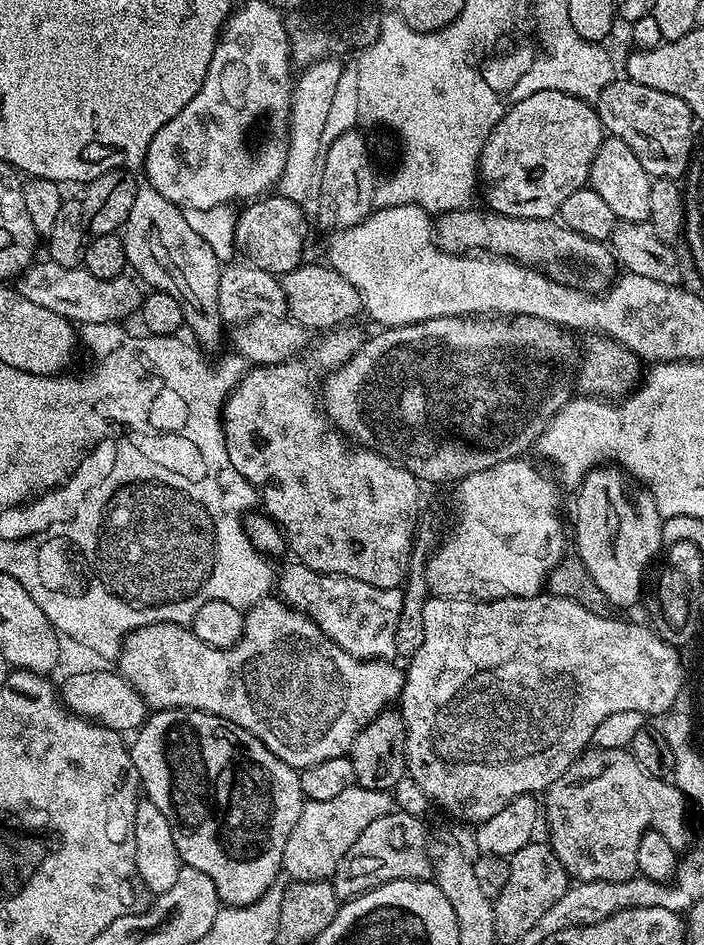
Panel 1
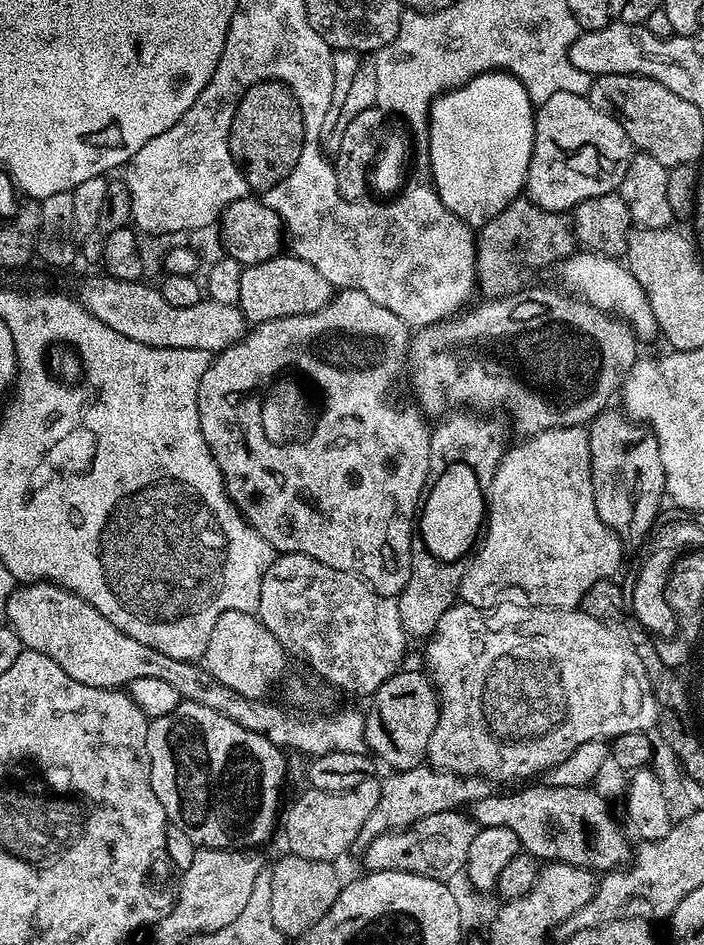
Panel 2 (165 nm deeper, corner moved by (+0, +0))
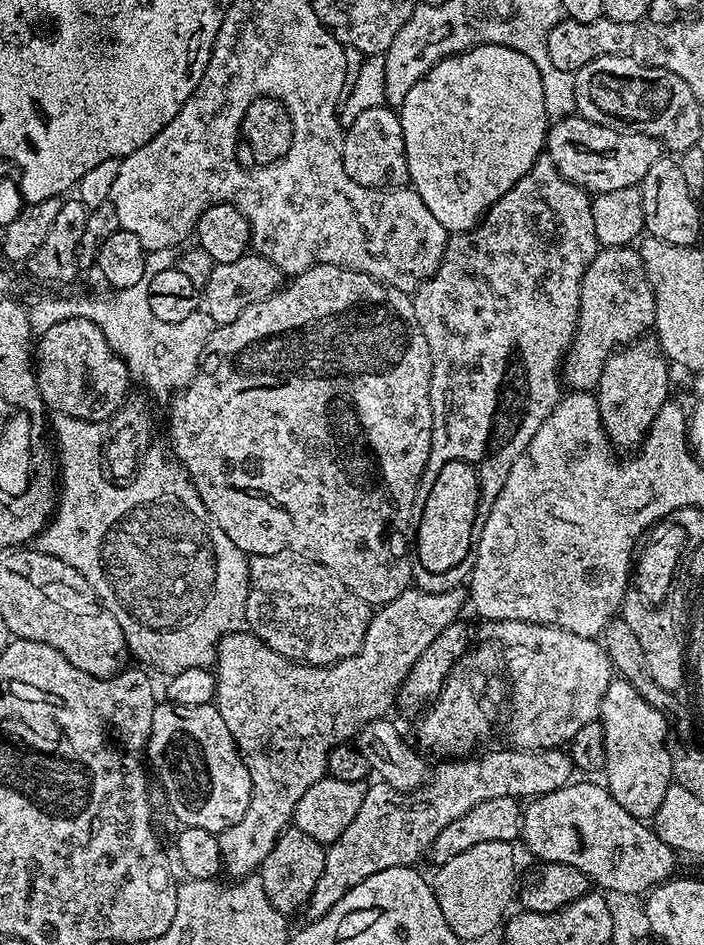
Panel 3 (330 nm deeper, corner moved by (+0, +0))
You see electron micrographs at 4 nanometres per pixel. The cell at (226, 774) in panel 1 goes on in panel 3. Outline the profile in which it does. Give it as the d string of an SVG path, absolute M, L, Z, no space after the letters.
M157 703L146 760L151 771L160 775L164 796L183 827L219 834L234 826L234 822L242 822L246 806L250 806L250 774L215 703L202 706Z

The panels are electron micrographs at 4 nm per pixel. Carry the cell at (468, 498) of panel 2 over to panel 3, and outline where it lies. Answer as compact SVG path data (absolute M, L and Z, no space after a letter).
M455 460L439 470L426 506L420 510L414 534L414 554L425 573L443 575L446 570L467 561L474 544L479 496L479 480L472 465Z

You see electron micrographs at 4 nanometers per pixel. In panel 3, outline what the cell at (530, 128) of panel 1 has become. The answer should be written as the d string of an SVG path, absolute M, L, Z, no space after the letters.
M579 114L557 120L548 129L546 154L554 162L558 174L589 194L606 190L635 188L646 170L662 155L662 146L654 138L641 132L607 128L595 124Z

